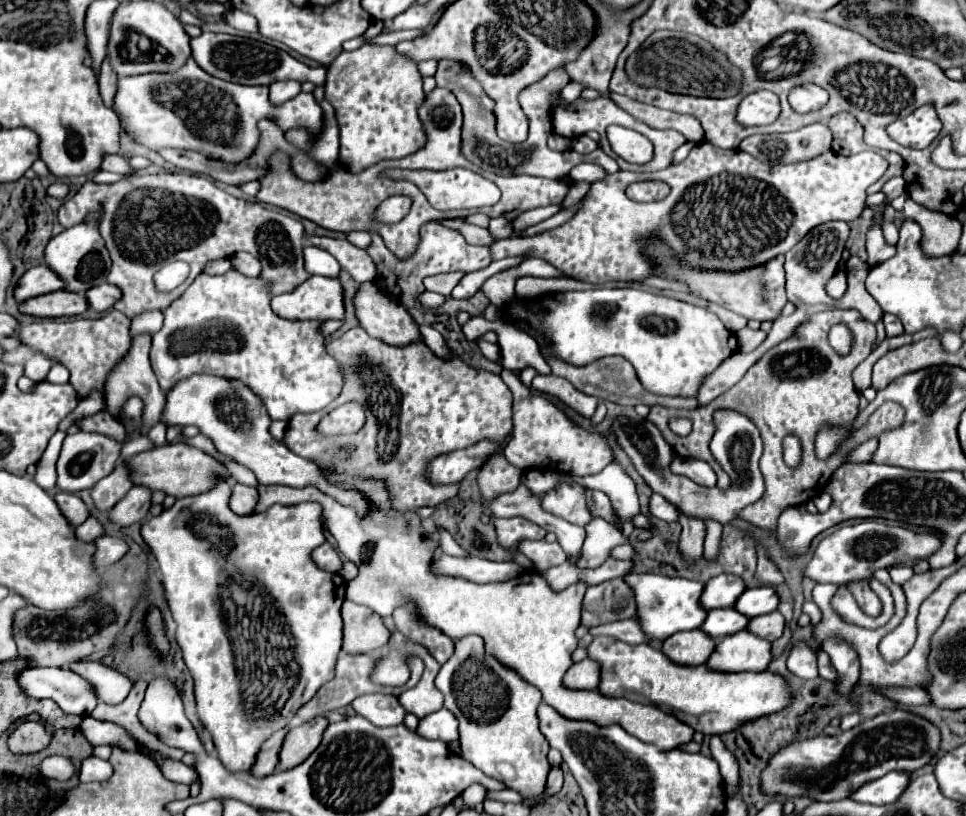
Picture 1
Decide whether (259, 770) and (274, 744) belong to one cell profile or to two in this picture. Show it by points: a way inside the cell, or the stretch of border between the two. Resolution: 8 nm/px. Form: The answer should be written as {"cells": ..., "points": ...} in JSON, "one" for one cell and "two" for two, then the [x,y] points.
{"cells":"one","points":[[266,757]]}

